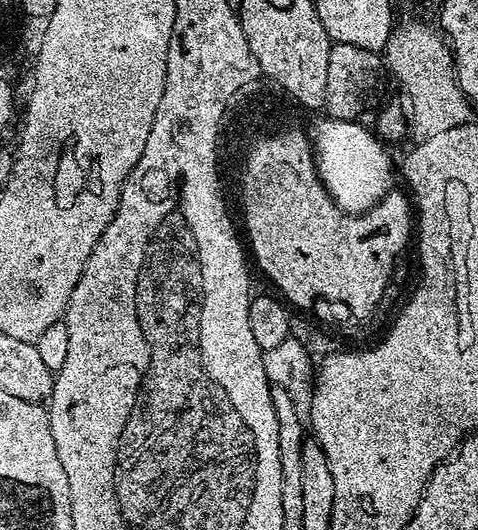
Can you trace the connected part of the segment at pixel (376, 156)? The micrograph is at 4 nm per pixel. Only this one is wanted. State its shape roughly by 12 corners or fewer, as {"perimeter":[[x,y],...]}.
{"perimeter":[[357,121],[309,131],[323,187],[347,214],[388,194],[386,146]]}

